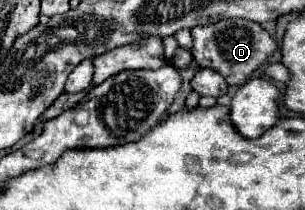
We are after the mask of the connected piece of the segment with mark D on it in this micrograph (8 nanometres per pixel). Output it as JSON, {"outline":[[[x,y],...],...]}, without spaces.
{"outline":[[[230,18],[210,26],[192,28],[192,38],[194,62],[200,68],[212,68],[222,74],[228,86],[242,86],[250,78],[250,74],[262,68],[266,64],[266,58],[276,50],[276,42],[270,38],[270,34],[260,24],[244,18]]]}

